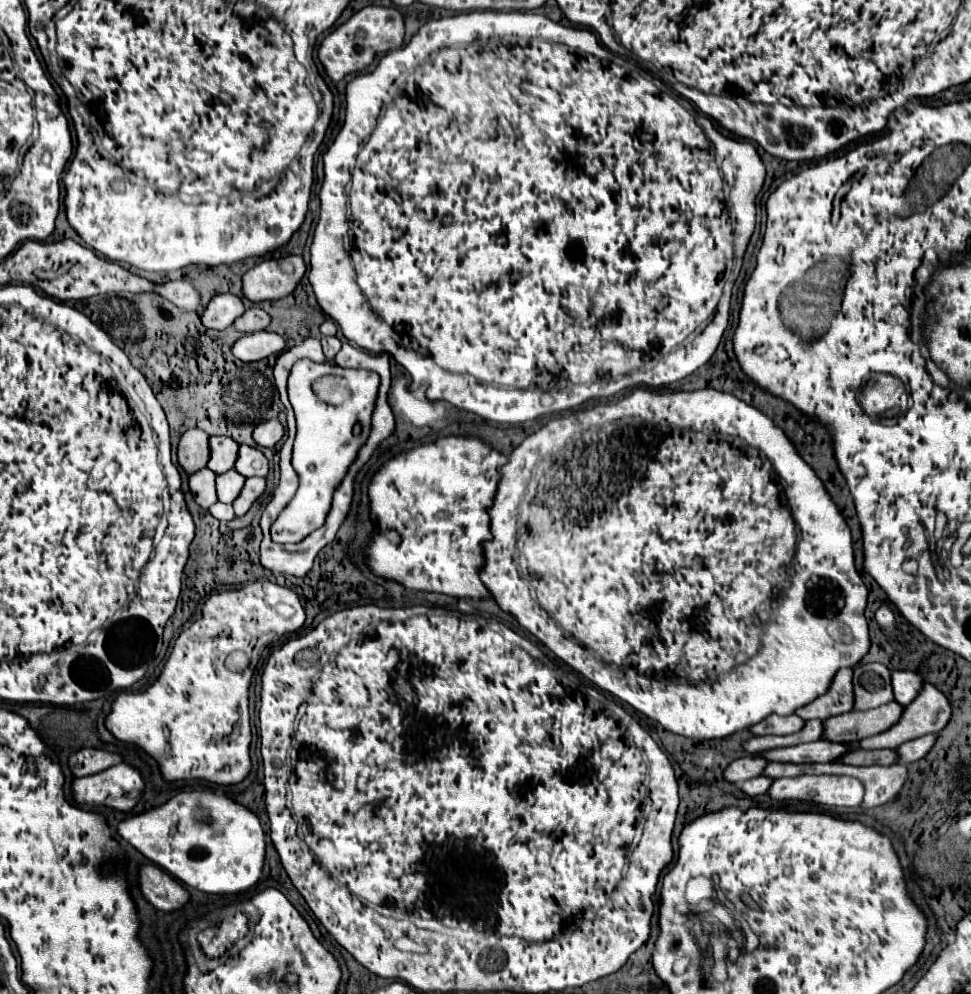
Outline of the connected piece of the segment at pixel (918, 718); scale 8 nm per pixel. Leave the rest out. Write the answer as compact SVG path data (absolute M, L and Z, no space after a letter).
M923 684L923 688L919 690L917 698L915 698L909 706L903 708L901 718L899 718L889 730L885 730L885 732L881 732L881 734L875 734L873 738L861 740L859 746L865 748L865 750L875 750L875 748L889 748L889 750L895 750L895 748L899 748L903 742L921 738L921 736L925 736L925 734L937 734L937 732L949 722L949 718L951 718L951 706L949 706L949 700L945 698L945 694L943 694L939 688L931 686L931 684Z

